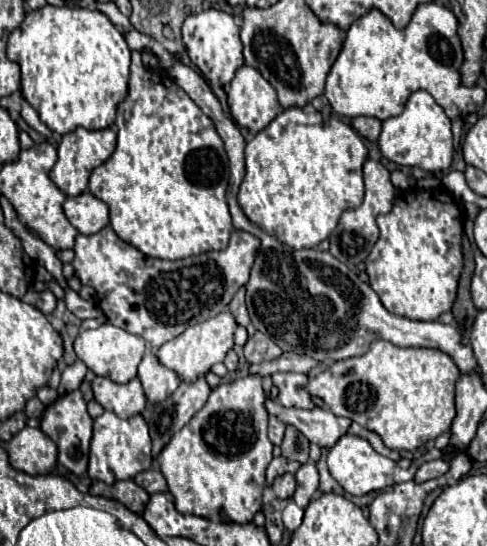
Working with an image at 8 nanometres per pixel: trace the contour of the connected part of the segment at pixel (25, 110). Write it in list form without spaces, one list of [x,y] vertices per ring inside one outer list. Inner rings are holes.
[[[24,98],[21,101],[20,114],[30,127],[42,134],[47,140],[52,138],[52,131],[39,119],[37,111]]]

